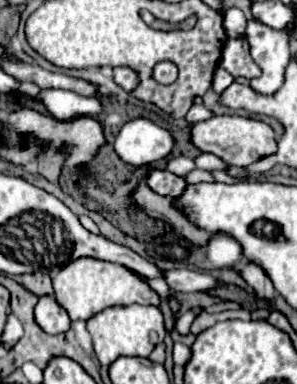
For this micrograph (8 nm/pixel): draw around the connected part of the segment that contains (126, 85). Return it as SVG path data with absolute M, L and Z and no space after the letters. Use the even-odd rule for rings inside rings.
M114 68L114 80L128 92L138 86L138 74L132 68Z

